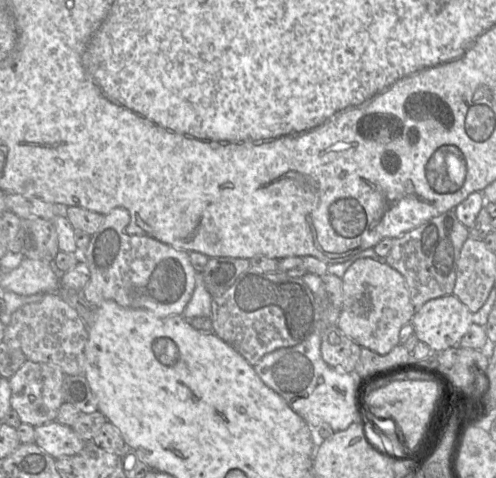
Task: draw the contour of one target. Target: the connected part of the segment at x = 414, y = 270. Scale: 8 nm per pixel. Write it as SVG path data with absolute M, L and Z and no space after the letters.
M453 209L393 238L393 246L385 262L405 278L416 310L430 299L453 294L460 251L469 237L469 229L458 220Z

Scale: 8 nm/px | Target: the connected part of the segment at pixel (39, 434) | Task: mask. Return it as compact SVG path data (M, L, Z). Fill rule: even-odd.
M52 421L35 427L35 443L57 459L78 454L86 441L81 439L71 426Z

